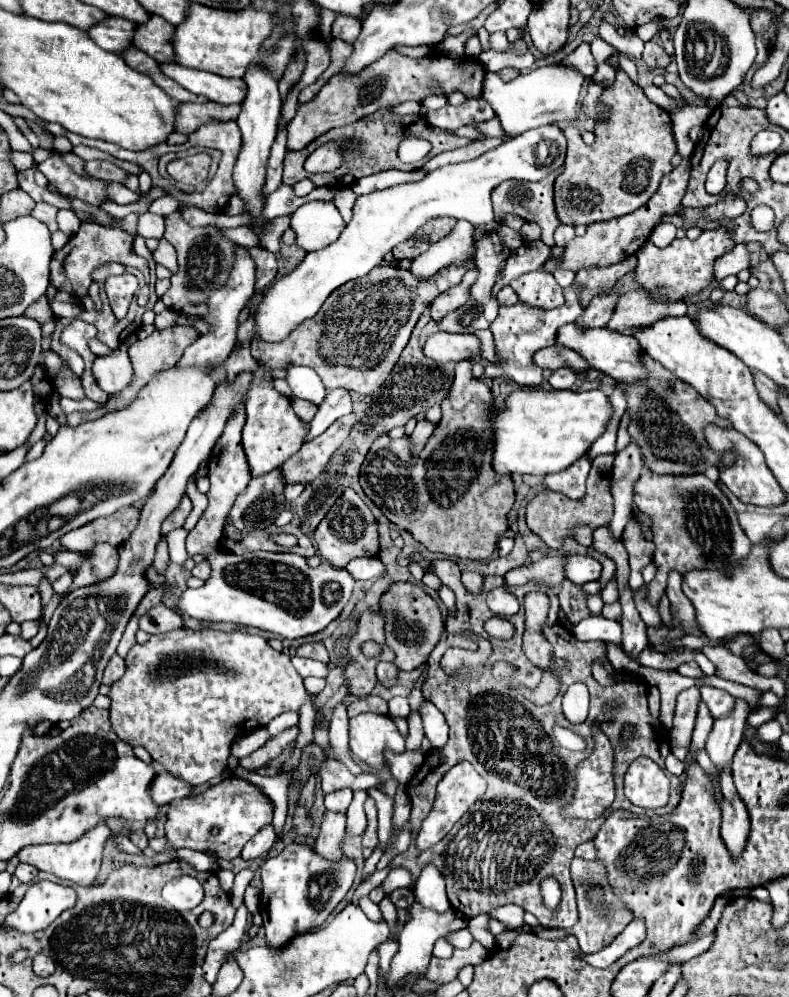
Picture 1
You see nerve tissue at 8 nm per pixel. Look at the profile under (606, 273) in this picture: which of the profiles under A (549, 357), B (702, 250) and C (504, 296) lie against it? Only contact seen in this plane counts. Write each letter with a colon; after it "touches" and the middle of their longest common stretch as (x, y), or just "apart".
A: apart
B: touches (636, 262)
C: apart

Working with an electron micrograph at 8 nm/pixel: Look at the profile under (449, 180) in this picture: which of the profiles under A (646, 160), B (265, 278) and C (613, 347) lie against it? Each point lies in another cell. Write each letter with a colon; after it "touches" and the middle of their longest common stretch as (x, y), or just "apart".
A: touches (566, 146)
B: touches (269, 285)
C: apart

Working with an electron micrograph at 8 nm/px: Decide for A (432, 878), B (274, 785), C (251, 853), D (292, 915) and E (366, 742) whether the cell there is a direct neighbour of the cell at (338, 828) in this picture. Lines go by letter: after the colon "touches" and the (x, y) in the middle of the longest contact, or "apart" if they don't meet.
A: apart
B: apart
C: apart
D: touches (324, 858)
E: apart

